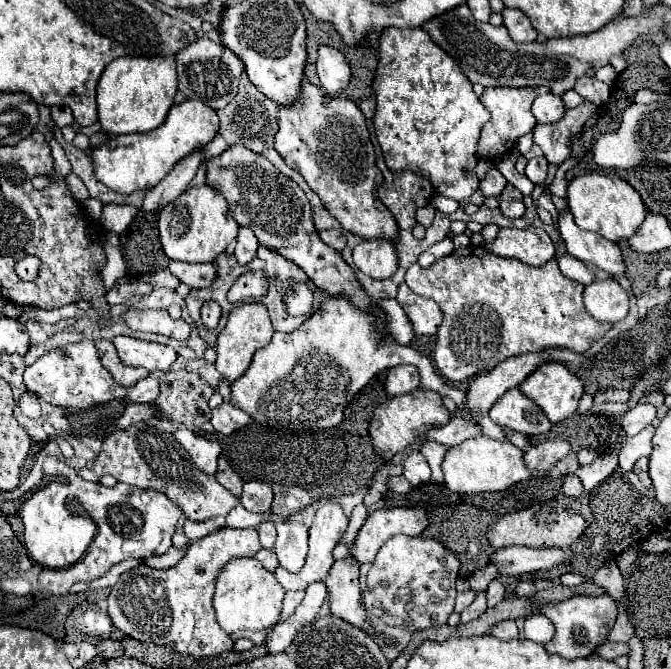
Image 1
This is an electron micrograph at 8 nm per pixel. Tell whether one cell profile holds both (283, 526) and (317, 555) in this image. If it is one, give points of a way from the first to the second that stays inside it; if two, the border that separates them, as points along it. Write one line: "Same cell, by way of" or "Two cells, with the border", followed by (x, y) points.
Two cells, with the border (280, 567), (294, 574), (302, 570), (309, 550), (309, 528)

